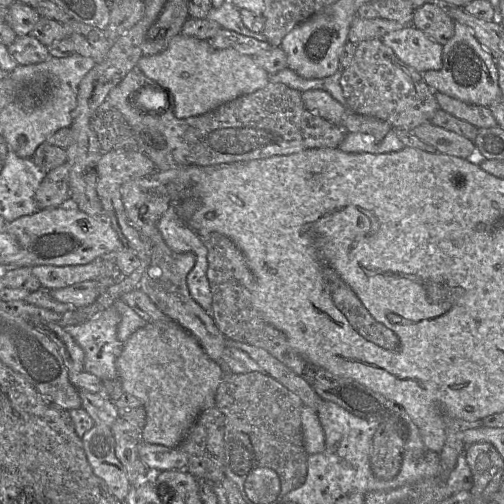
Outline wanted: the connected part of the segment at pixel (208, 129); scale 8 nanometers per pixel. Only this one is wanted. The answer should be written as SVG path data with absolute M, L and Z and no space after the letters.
M136 67L109 92L107 100L120 111L136 135L149 136L153 143L156 141L165 147L177 164L184 166L213 166L290 155L313 148L338 148L346 135L342 127L308 111L303 104L302 93L282 83L269 82L264 88L224 103L210 112L178 119L167 92Z

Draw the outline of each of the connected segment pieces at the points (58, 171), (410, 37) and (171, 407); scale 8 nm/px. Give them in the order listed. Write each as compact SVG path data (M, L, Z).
M67 162L40 173L40 183L35 193L38 209L55 208L69 203L69 167Z
M413 25L390 32L380 40L407 66L419 73L440 70L443 45Z
M173 320L148 323L134 332L122 346L116 361L123 392L139 399L146 411L146 424L141 431L143 442L177 448L195 424L199 415L215 406L215 397L224 373L201 347L198 340Z

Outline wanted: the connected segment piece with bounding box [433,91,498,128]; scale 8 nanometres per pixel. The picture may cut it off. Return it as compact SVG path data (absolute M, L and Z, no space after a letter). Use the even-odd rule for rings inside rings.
M433 91L440 109L465 120L476 128L491 128L497 126L497 121L488 107L465 103L438 91Z

